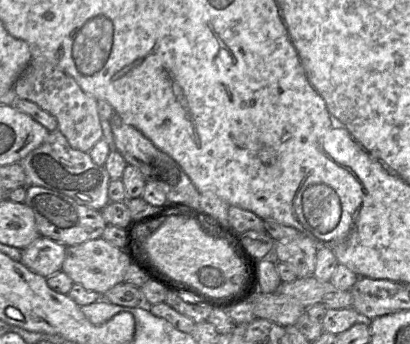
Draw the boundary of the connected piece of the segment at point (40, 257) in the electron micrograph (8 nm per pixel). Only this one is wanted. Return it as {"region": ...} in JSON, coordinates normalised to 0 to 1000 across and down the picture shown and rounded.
{"region":[[[98,686],[54,727],[51,756],[78,791],[110,808],[151,788],[161,718],[127,695]]]}

